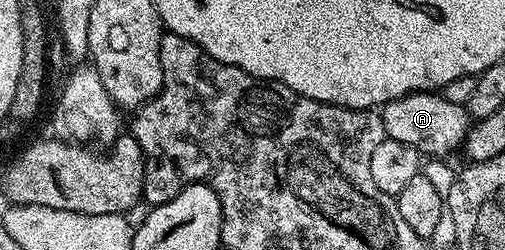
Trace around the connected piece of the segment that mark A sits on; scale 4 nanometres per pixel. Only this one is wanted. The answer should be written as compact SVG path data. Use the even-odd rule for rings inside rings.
M439 92L406 94L388 102L382 107L381 113L388 138L401 140L401 144L409 144L409 148L419 151L420 155L431 160L443 160L446 154L458 151L466 142L467 131L473 125L466 106L453 104L453 100L445 100Z

